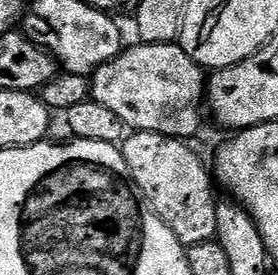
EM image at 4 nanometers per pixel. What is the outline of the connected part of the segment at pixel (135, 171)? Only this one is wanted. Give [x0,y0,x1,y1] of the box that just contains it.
[122,132,218,247]

